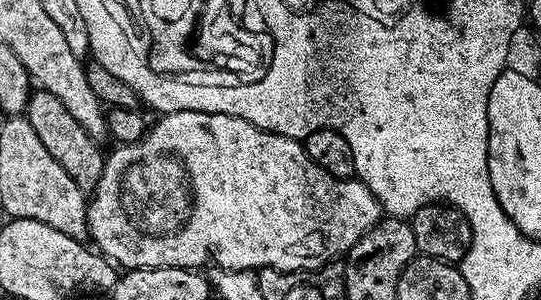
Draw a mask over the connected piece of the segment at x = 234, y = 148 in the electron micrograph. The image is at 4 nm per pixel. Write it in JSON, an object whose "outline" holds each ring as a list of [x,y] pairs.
{"outline":[[[169,112],[158,117],[156,124],[148,127],[146,136],[137,143],[129,143],[116,147],[115,153],[108,155],[103,161],[103,173],[97,186],[90,193],[87,206],[87,227],[94,247],[102,255],[124,269],[174,268],[202,269],[208,263],[221,268],[233,270],[262,270],[272,268],[278,272],[310,272],[328,267],[335,259],[346,257],[348,250],[364,236],[381,218],[381,205],[375,195],[357,178],[338,180],[333,174],[321,170],[309,158],[306,147],[293,138],[285,138],[281,134],[273,134],[253,126],[253,122],[245,122],[245,118],[237,118],[233,114],[209,114],[208,112]]]}

